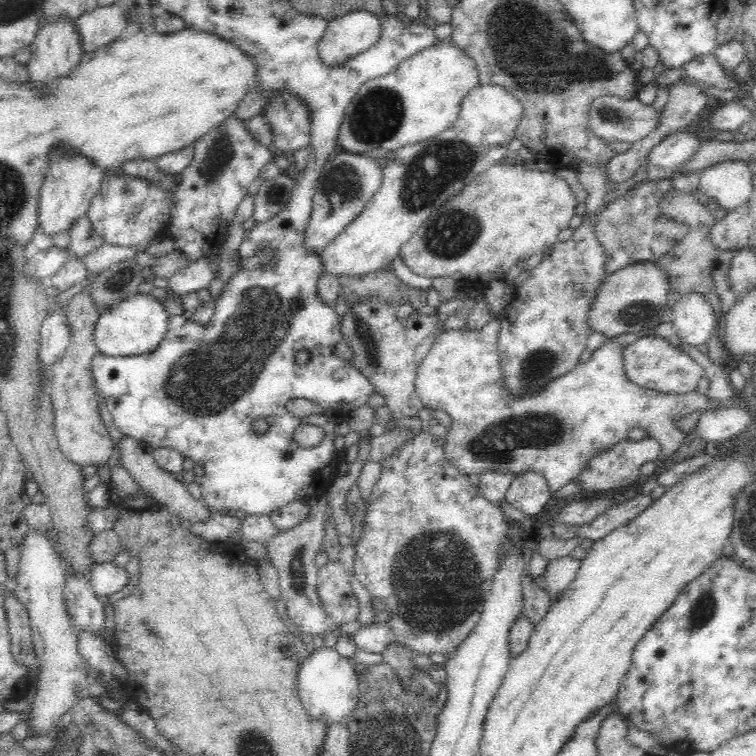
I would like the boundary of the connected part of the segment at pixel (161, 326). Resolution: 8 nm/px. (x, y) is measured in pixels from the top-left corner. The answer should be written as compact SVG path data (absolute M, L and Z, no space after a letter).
M134 294L113 302L97 316L92 338L98 351L105 356L138 356L152 352L167 331L167 314L163 305L152 294Z

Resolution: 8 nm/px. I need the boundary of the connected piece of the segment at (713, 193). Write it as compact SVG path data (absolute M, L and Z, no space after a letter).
M725 160L699 173L697 190L728 210L744 205L753 194L753 174L746 161Z

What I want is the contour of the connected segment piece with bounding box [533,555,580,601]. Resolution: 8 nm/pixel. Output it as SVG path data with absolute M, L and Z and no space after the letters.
M570 555L550 560L543 574L534 577L533 582L546 590L553 601L574 580L579 566L580 561Z

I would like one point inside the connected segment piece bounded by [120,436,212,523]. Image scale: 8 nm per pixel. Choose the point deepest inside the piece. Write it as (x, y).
(165, 489)

